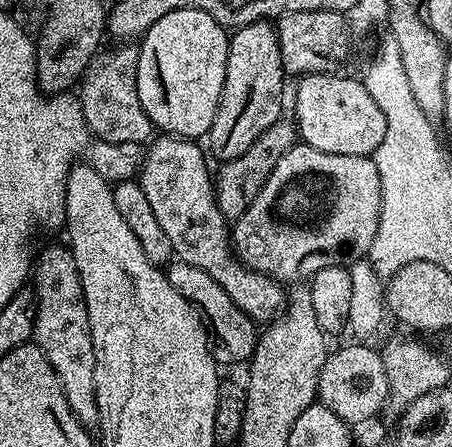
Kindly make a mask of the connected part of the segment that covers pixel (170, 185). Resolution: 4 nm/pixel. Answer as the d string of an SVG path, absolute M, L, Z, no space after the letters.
M159 134L145 148L136 181L144 189L144 197L148 197L148 205L152 205L156 221L160 221L160 229L164 229L168 241L172 241L175 256L196 269L204 269L255 324L269 324L283 314L287 292L277 279L253 271L234 254L231 228L214 196L212 167L210 171L206 164L208 155L198 146L193 139Z

